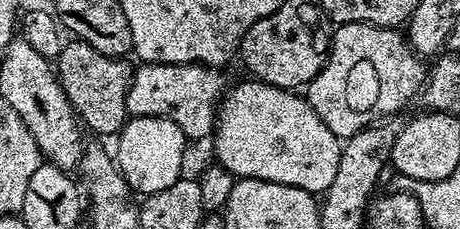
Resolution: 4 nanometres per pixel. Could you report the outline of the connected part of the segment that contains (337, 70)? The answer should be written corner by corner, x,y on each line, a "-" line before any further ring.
349,23
334,30
331,52
327,54
327,61
320,73
305,86
305,98
335,137
346,139
384,119
391,119
414,97
416,100
420,96
423,86
427,84
429,69
427,65
423,66
424,58
415,52
410,40
399,32
395,27
369,23

